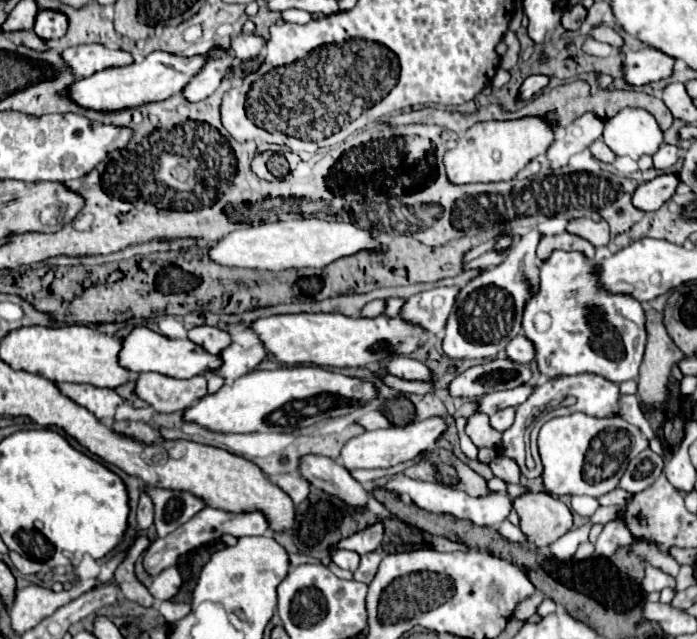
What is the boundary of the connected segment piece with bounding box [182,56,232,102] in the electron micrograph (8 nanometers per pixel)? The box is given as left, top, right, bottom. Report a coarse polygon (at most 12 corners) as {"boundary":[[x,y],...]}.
{"boundary":[[230,56],[214,58],[192,76],[182,94],[188,102],[208,98],[226,76]]}

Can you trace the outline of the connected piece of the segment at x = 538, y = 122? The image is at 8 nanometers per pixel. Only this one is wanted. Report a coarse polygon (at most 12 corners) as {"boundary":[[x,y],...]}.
{"boundary":[[542,118],[478,122],[444,156],[452,184],[512,180],[542,156]]}

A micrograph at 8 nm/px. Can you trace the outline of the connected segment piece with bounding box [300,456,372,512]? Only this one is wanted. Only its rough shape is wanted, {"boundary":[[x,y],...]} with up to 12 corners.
{"boundary":[[304,456],[302,476],[364,512],[372,494],[332,458]]}

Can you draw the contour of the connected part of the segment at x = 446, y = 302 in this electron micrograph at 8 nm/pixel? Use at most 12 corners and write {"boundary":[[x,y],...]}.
{"boundary":[[458,286],[406,300],[400,314],[432,334],[446,328]]}

